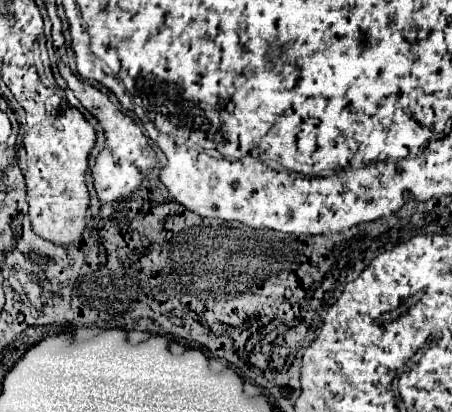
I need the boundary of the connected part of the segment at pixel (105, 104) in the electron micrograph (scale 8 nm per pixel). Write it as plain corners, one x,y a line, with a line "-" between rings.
87,84
87,110
99,120
103,132
105,132
105,148
97,154
95,158
95,166
91,168
91,178
93,178
93,186
95,192
99,196
99,200
105,202
115,202
119,198
125,198
129,194
133,194
141,182
145,180
145,176
149,172
153,172
155,168
155,152
149,146
147,138
143,136
141,128
133,122
133,118
129,118
127,114
123,114
111,100
107,94
103,94
101,90
93,88

